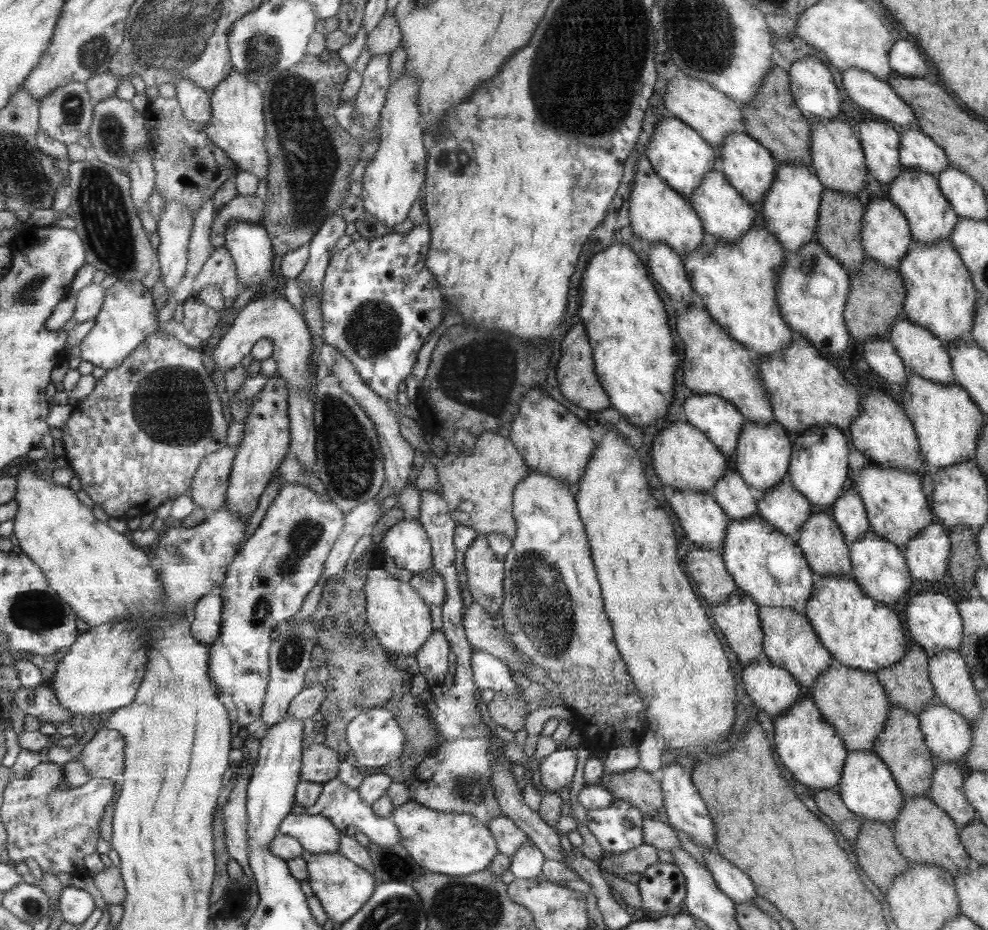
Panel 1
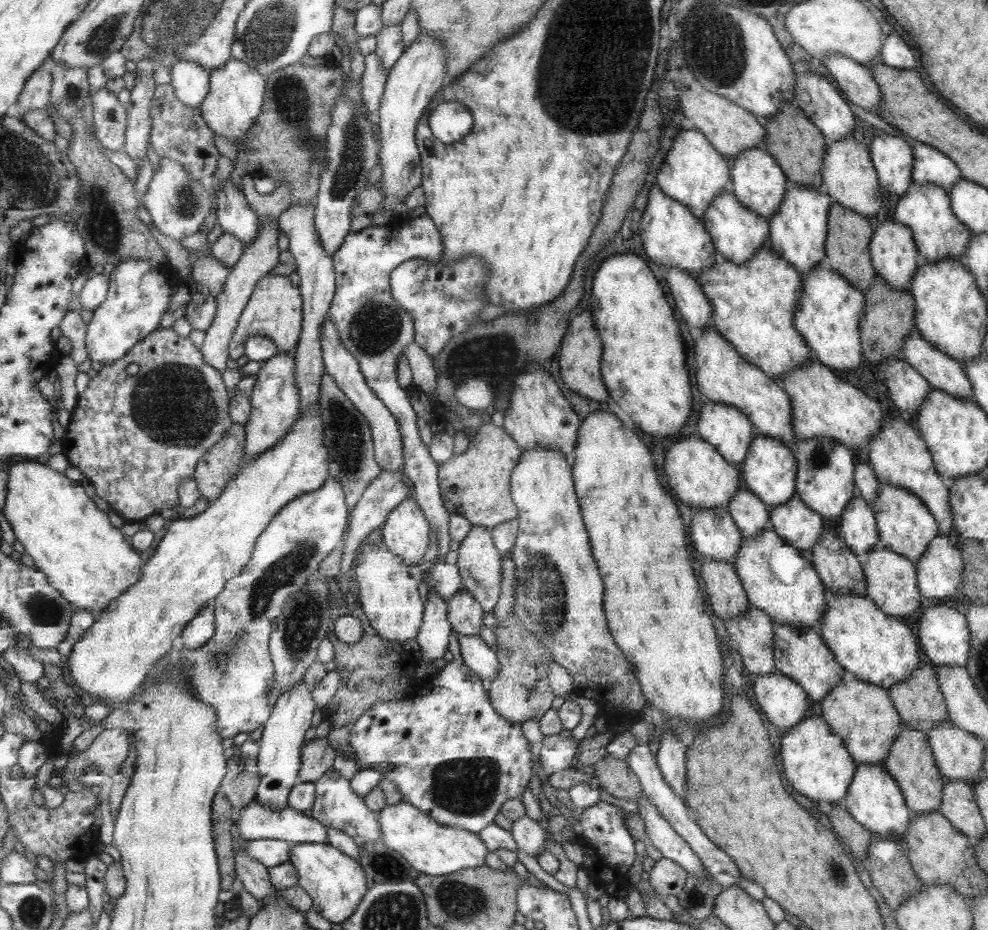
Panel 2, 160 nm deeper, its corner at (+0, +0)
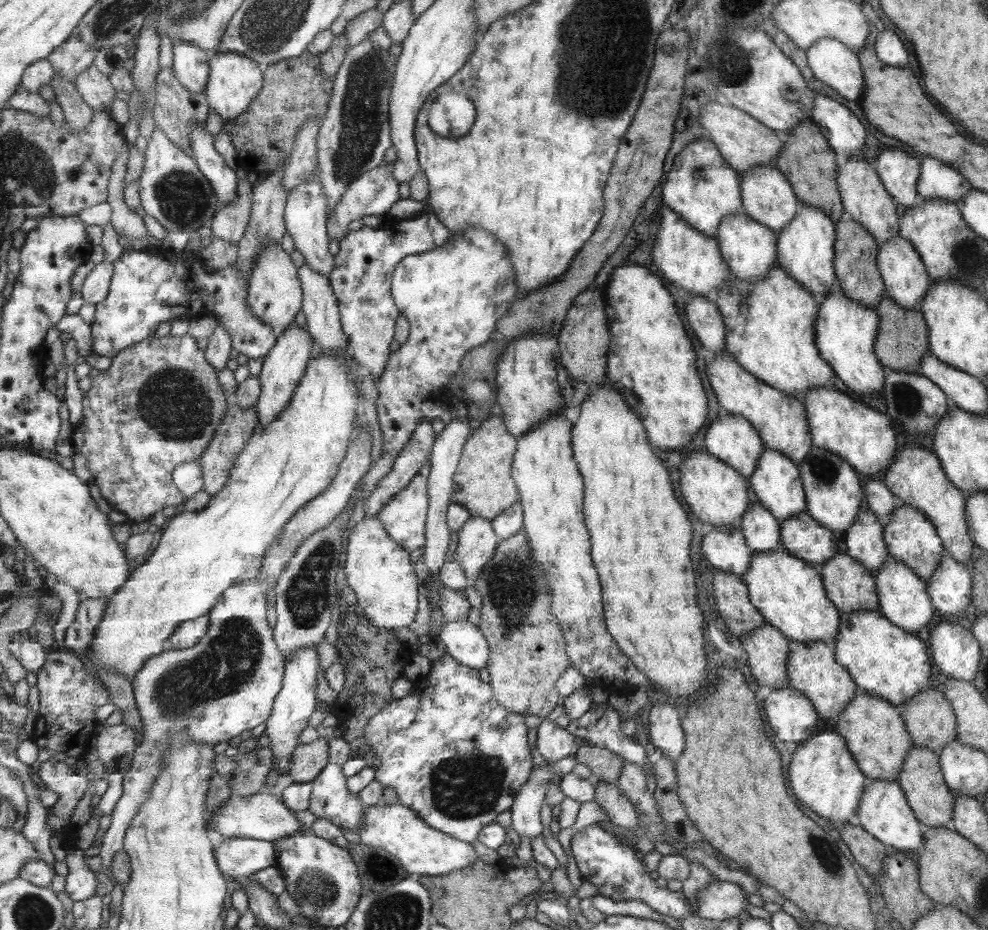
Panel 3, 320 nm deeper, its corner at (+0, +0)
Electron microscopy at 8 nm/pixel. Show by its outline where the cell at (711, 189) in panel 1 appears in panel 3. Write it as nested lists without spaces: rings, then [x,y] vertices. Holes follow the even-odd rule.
[[[730,214],[720,222],[716,230],[716,241],[719,243],[720,254],[728,263],[728,269],[737,278],[748,283],[759,282],[773,268],[778,266],[775,262],[775,246],[777,246],[778,235],[769,227],[763,226],[756,219],[749,218],[747,214]]]

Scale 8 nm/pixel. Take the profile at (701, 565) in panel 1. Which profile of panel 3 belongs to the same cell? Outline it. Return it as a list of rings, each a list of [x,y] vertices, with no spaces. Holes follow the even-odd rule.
[[[729,572],[713,574],[714,601],[725,626],[739,639],[763,625],[764,617],[751,603],[748,587]]]

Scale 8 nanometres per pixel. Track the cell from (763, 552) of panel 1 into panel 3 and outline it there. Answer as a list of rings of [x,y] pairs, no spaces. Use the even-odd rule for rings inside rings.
[[[783,546],[767,552],[756,552],[741,582],[748,587],[751,603],[764,617],[764,622],[776,627],[788,641],[821,642],[833,645],[840,626],[840,612],[827,597],[823,579],[804,559],[790,555]]]

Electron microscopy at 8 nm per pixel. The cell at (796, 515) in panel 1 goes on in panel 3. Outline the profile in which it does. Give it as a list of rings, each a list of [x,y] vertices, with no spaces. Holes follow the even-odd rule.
[[[799,514],[780,524],[780,545],[790,555],[804,559],[817,572],[838,553],[828,528],[807,514]]]

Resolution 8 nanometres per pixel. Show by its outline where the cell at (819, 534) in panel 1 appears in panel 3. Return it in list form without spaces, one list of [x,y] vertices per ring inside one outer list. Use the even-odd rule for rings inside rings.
[[[837,553],[823,563],[819,574],[827,597],[840,613],[879,610],[879,595],[872,573],[851,555]]]

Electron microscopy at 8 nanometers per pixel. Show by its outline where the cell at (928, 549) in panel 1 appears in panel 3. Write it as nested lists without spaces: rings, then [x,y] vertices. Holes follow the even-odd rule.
[[[945,553],[932,578],[926,582],[932,605],[939,615],[961,616],[971,604],[971,578],[961,562]]]

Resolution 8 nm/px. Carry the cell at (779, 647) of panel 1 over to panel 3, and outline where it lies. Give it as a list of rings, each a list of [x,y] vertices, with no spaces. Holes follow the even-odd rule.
[[[788,641],[788,686],[811,699],[823,720],[833,720],[853,700],[857,693],[851,675],[835,659],[830,645],[821,642],[797,643]]]

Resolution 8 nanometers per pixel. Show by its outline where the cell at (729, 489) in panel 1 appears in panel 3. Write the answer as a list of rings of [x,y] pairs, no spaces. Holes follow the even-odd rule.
[[[759,504],[748,507],[737,529],[743,532],[745,543],[754,552],[767,552],[781,546],[780,524]]]

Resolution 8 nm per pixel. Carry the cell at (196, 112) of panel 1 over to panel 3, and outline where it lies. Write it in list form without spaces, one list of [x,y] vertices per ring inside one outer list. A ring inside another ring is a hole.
[[[174,42],[173,70],[176,78],[191,94],[205,93],[210,76],[210,62],[214,56],[213,51],[207,52],[193,42]]]

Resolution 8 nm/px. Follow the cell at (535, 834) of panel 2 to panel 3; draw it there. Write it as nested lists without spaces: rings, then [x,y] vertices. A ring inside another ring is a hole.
[[[574,753],[569,757],[561,758],[557,762],[547,762],[548,767],[534,767],[529,782],[525,784],[521,794],[517,795],[513,803],[512,828],[521,836],[526,836],[532,840],[536,836],[543,834],[543,824],[541,824],[541,810],[546,804],[547,791],[549,785],[553,783],[556,774],[563,776],[570,772],[575,766]]]

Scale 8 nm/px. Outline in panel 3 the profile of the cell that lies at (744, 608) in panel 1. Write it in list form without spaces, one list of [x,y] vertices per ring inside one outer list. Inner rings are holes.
[[[764,623],[738,640],[758,686],[769,686],[772,690],[788,686],[789,646],[780,630]]]

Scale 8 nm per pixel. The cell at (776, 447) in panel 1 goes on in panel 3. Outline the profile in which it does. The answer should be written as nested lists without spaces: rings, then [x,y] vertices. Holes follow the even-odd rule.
[[[765,448],[757,461],[756,470],[749,477],[749,488],[753,491],[757,504],[771,512],[779,524],[797,517],[807,506],[804,488],[801,488],[802,480],[799,480],[799,471],[787,455]]]

